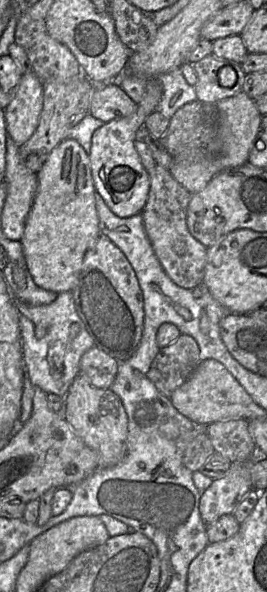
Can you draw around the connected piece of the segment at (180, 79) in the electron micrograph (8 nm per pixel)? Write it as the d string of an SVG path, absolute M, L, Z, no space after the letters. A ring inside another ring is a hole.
M180 68L152 78L156 78L163 88L163 95L156 111L169 120L181 107L197 100L194 87L186 82Z

